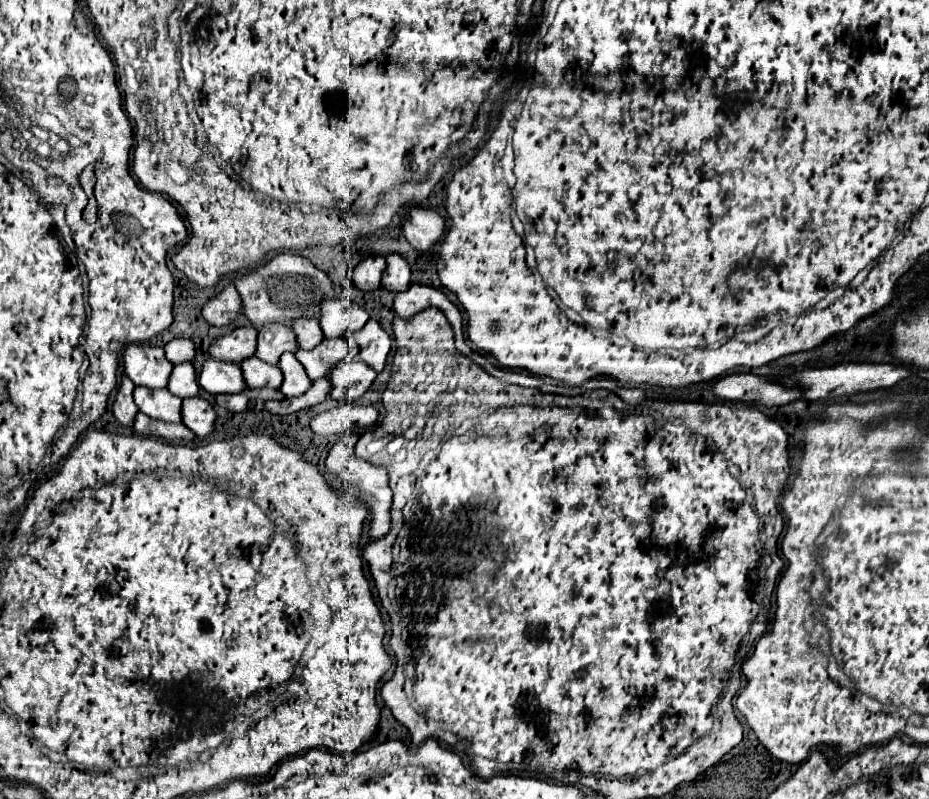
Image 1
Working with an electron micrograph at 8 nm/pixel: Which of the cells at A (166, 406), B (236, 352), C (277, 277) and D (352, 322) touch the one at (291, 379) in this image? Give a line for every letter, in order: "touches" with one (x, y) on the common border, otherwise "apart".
A: apart
B: apart
C: apart
D: apart

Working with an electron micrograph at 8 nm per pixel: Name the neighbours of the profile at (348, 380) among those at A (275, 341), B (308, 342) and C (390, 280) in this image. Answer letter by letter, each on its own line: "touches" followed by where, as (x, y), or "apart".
A: apart
B: apart
C: apart

